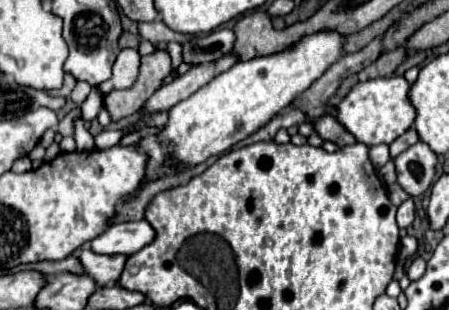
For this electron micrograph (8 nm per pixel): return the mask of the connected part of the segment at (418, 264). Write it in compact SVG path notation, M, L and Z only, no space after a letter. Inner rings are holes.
M415 257L415 259L411 261L411 265L409 265L409 271L407 271L407 277L409 277L411 281L419 279L419 277L423 275L425 267L427 267L427 261L425 261L423 257Z

